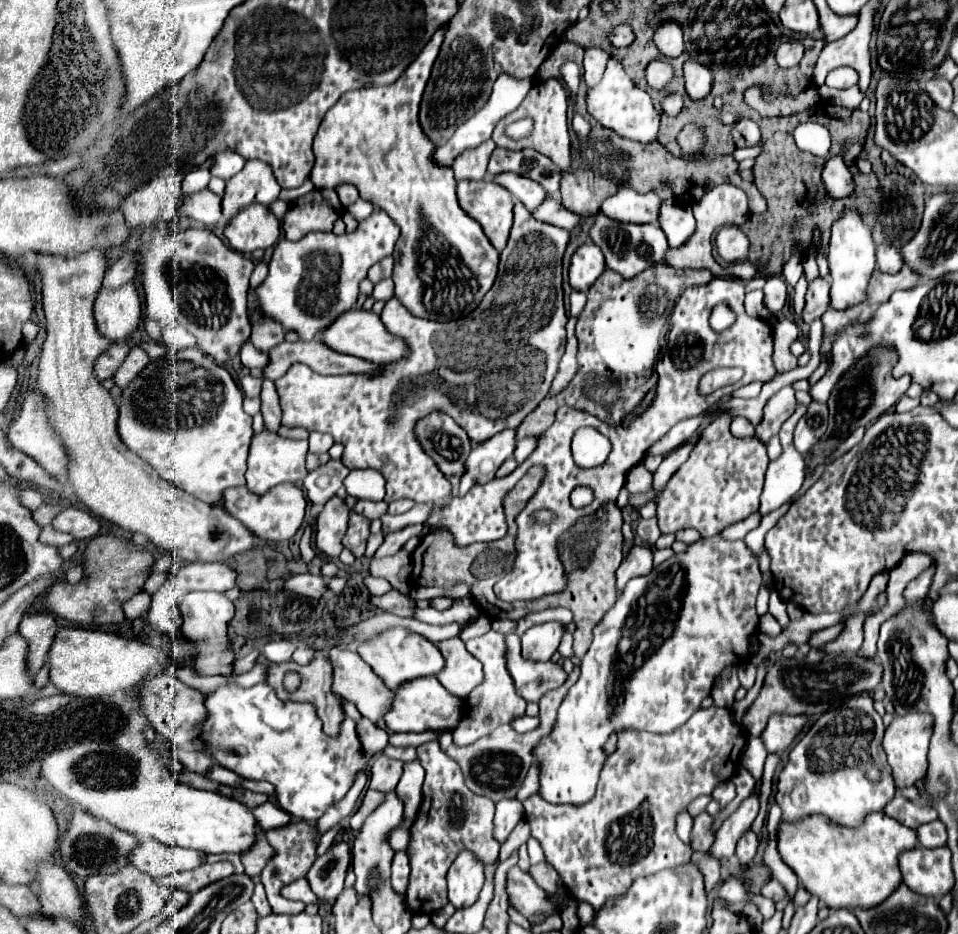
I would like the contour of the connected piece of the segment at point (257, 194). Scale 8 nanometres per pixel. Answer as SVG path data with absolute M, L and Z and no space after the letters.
M248 160L246 166L226 182L226 198L222 200L224 222L236 216L248 204L272 204L278 200L280 184L272 176L272 168L260 160Z

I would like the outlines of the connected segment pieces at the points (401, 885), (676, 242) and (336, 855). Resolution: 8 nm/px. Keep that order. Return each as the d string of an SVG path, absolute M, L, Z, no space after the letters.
M396 852L391 865L392 890L396 894L404 894L406 892L410 871L409 859L406 852Z
M676 198L664 200L660 204L660 216L658 216L658 226L668 238L668 244L672 248L682 246L694 232L696 222L692 214L690 204L682 204Z
M338 842L328 854L316 858L306 874L306 880L320 902L334 902L344 888L344 876L350 866L350 846Z

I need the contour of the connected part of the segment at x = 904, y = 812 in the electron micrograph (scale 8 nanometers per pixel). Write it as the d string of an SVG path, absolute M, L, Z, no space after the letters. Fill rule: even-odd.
M896 794L890 802L888 808L884 810L886 816L898 820L900 824L916 830L920 824L930 822L936 818L936 812L930 806L924 806L920 802L910 802L902 794Z

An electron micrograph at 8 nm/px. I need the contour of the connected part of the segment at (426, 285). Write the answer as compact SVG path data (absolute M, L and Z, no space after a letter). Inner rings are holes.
M440 28L416 60L402 72L402 76L388 86L368 86L360 90L350 90L330 108L324 116L318 134L314 138L316 164L312 168L312 182L316 188L334 188L340 182L352 182L358 186L360 196L372 200L374 206L384 210L396 226L400 226L400 238L394 250L394 294L408 308L412 316L448 322L468 316L492 288L498 272L498 250L490 244L480 224L474 222L456 200L456 180L448 166L434 162L436 144L424 136L418 122L418 110L426 80L430 76L432 64L438 56L444 28Z

